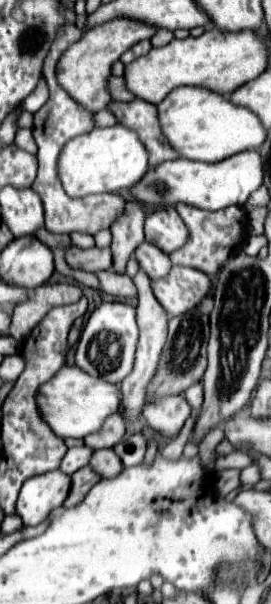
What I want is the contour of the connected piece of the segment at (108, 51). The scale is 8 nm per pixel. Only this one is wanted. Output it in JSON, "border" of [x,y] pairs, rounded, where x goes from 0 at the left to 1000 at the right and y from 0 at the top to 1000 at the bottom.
{"border":[[[421,30],[406,36],[384,36],[369,43],[332,46],[295,70],[280,70],[273,76],[258,76],[236,93],[214,103],[214,136],[221,142],[280,166],[295,169],[317,182],[347,182],[369,185],[384,179],[399,179],[421,162],[406,159],[399,149],[399,129],[413,126],[413,106],[443,99],[443,93],[487,79],[494,73],[524,70],[524,66],[554,66],[590,46],[539,40],[539,36],[509,36],[494,30]]]}

